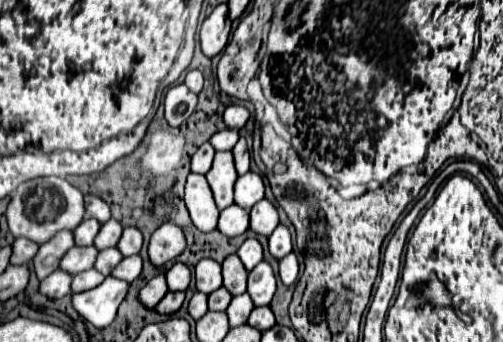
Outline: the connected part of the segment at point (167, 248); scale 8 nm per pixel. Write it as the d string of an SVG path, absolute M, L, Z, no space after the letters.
M163 223L149 241L149 257L153 261L153 265L161 267L167 261L177 259L187 247L185 241L185 231L181 227L177 227L175 223Z

